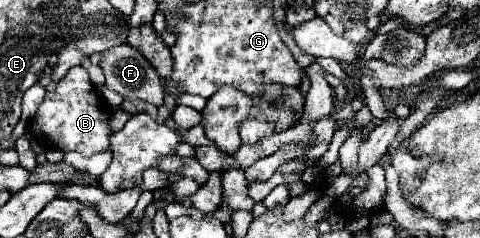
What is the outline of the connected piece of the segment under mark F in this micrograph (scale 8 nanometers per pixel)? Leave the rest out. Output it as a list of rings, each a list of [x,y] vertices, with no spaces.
[[[121,44],[103,52],[101,68],[105,74],[107,88],[115,90],[121,96],[135,94],[137,98],[163,106],[163,86],[157,70],[151,62],[135,48]]]

